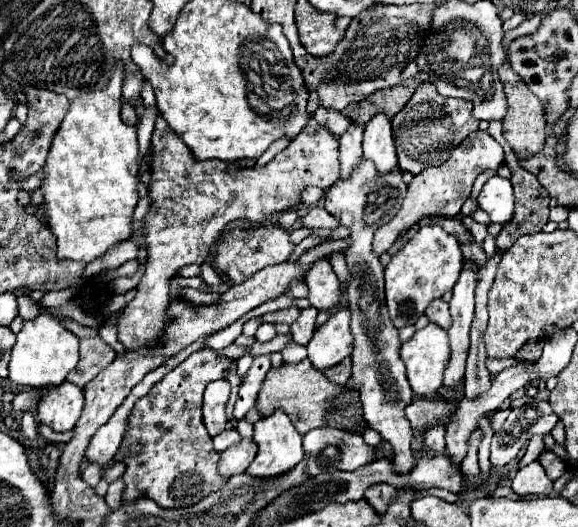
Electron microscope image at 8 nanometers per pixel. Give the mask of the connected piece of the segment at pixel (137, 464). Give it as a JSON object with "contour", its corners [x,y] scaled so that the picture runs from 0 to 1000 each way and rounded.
{"contour":[[[351,660],[299,698],[258,740],[254,751],[234,763],[223,789],[220,824],[204,858],[213,858],[234,839],[240,839],[247,854],[237,865],[213,873],[220,880],[213,899],[216,949],[254,941],[282,964],[320,964],[344,953],[362,934],[379,930],[393,915],[375,899],[379,861],[369,854],[365,827],[351,808],[348,759],[355,732],[369,721],[389,717],[389,706],[400,691],[400,679],[379,676],[369,660]]]}

